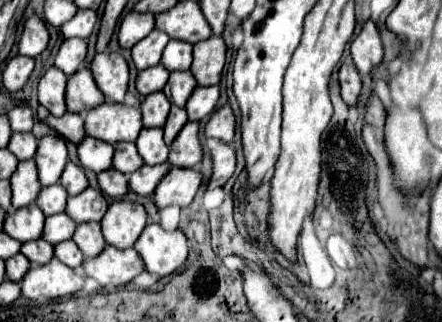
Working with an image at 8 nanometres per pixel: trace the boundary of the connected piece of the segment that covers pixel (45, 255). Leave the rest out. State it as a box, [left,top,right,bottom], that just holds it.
[20,239,54,265]

